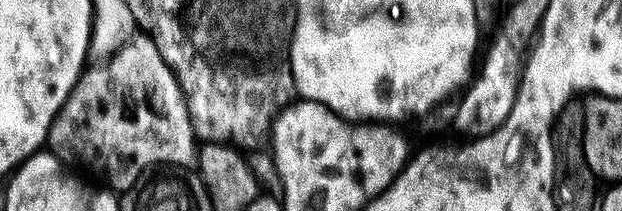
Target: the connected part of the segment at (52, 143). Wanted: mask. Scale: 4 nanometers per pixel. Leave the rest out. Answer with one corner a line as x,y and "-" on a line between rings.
137,34
132,37
127,47
115,56
110,56
103,62
93,63
81,75
62,110
54,118
46,144
49,149
59,150
61,153
73,152
90,167
97,168
108,179
109,189
135,189
141,183
140,175
150,171
155,164
176,166
172,164
188,164
197,159
198,137
191,126
192,118
176,76
162,58
151,35

